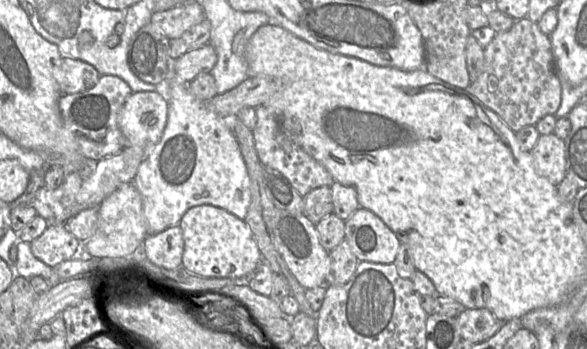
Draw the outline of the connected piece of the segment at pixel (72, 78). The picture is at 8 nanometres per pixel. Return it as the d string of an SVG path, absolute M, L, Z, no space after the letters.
M62 57L61 67L57 71L57 82L62 94L75 94L94 87L100 76L91 64L78 59Z

